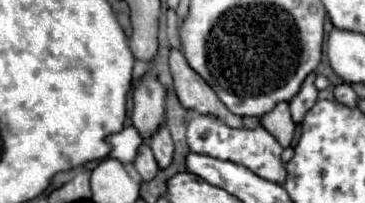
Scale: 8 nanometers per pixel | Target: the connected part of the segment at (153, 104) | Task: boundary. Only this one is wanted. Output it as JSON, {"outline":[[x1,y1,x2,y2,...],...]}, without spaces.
{"outline":[[152,72,144,74,144,80,138,88,134,88,134,110,132,124,138,134,148,140,166,120,166,104,164,104,164,88,156,80]]}

